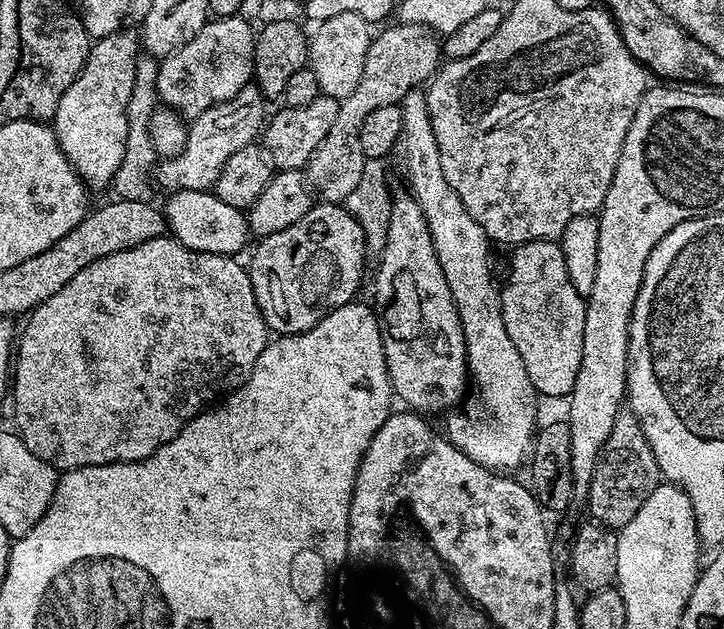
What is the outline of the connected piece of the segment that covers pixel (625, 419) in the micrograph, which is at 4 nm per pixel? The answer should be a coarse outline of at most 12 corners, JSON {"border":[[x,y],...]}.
{"border":[[621,411],[586,507],[624,528],[661,480],[638,418]]}

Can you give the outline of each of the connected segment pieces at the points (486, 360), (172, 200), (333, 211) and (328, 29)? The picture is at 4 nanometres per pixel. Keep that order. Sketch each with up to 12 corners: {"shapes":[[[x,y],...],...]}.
{"shapes":[[[428,97],[400,144],[462,322],[472,392],[446,439],[525,463],[538,393],[506,334],[488,235],[446,182]],[[178,190],[162,204],[173,240],[235,257],[247,215],[215,191]],[[316,202],[246,267],[268,331],[353,303],[364,234]],[[369,21],[315,25],[307,67],[321,93],[345,100],[362,79]]]}

